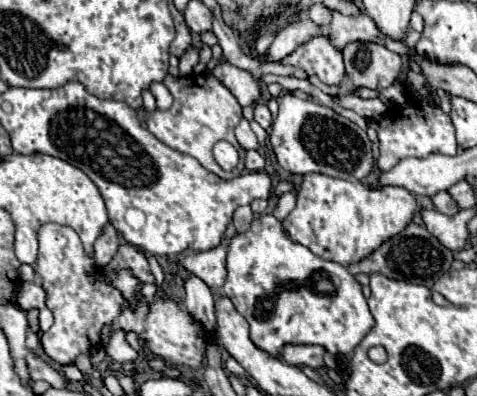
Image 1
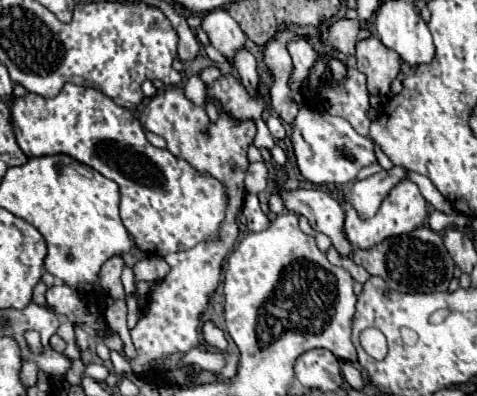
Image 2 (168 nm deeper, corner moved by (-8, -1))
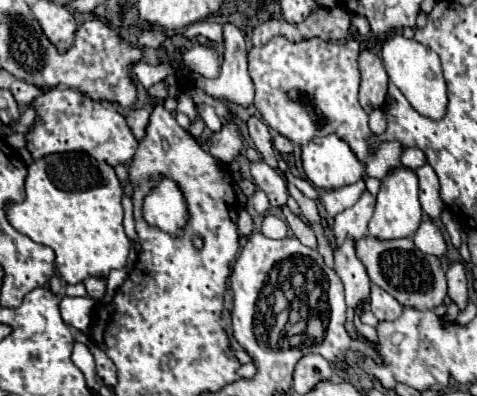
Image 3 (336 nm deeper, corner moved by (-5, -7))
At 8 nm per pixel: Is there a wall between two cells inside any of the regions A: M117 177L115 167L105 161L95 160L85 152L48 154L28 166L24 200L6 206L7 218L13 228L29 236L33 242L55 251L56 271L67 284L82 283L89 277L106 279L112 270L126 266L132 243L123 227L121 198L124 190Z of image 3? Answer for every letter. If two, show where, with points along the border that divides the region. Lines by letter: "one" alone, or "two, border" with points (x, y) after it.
A: one

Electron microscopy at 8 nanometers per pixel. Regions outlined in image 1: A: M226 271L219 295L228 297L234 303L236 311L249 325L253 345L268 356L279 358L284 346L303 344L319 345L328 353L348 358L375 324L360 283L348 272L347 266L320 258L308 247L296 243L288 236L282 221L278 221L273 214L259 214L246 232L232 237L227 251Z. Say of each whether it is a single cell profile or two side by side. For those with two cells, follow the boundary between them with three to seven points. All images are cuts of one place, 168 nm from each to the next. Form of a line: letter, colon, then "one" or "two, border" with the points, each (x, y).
A: one

